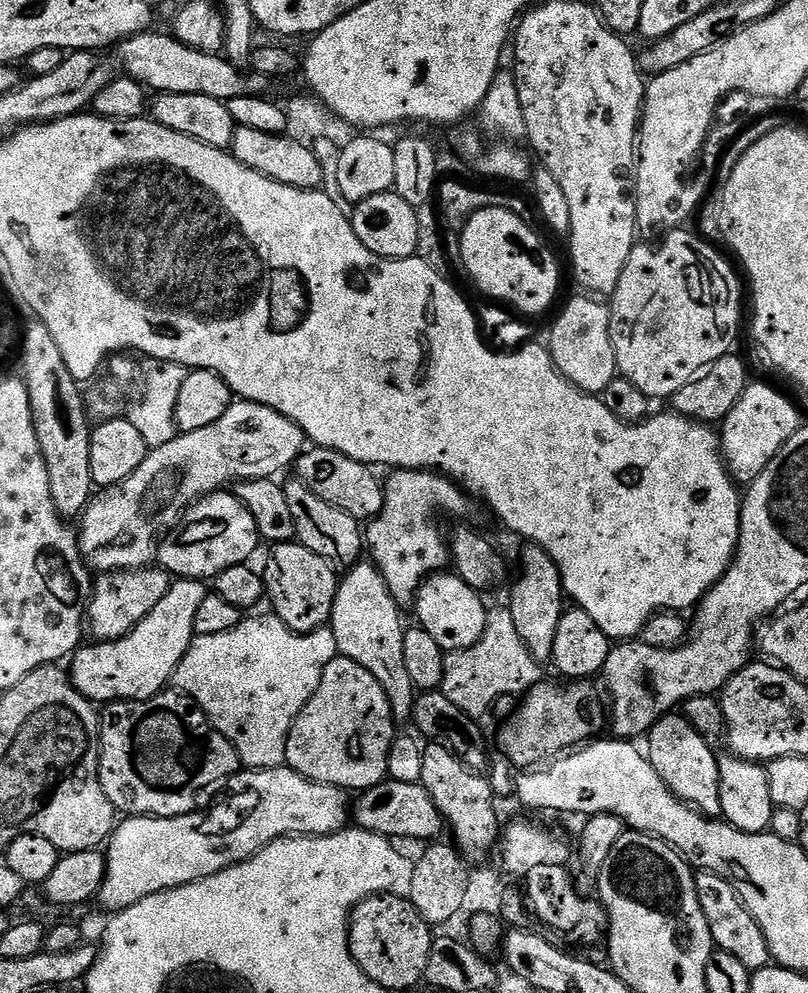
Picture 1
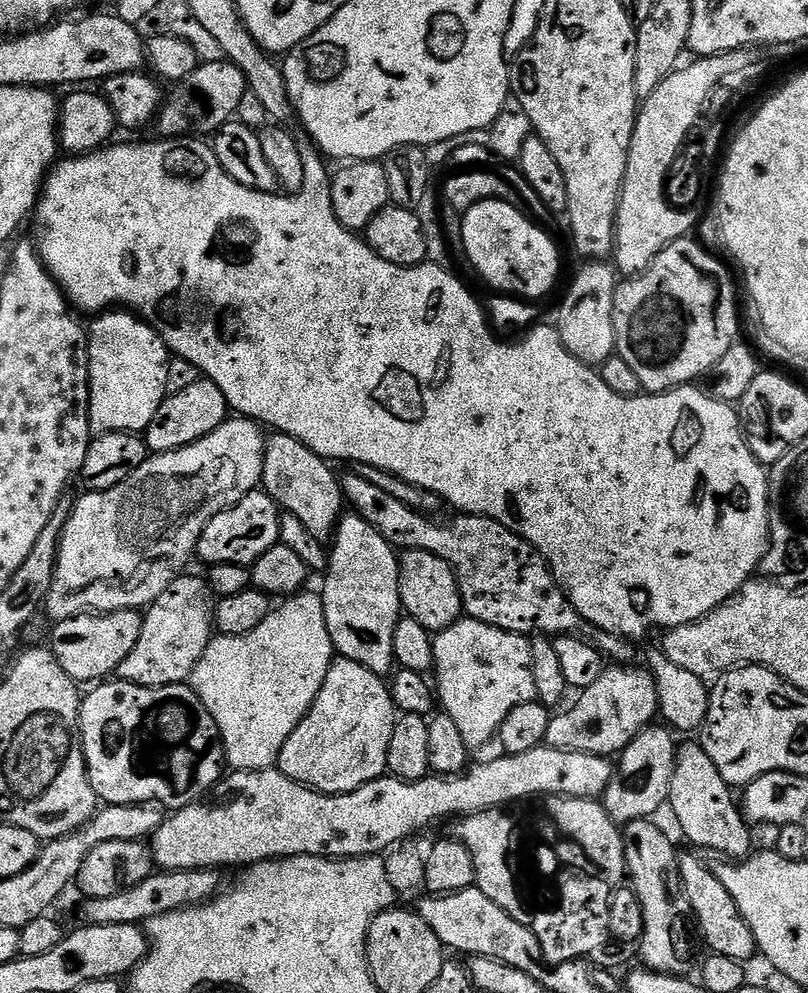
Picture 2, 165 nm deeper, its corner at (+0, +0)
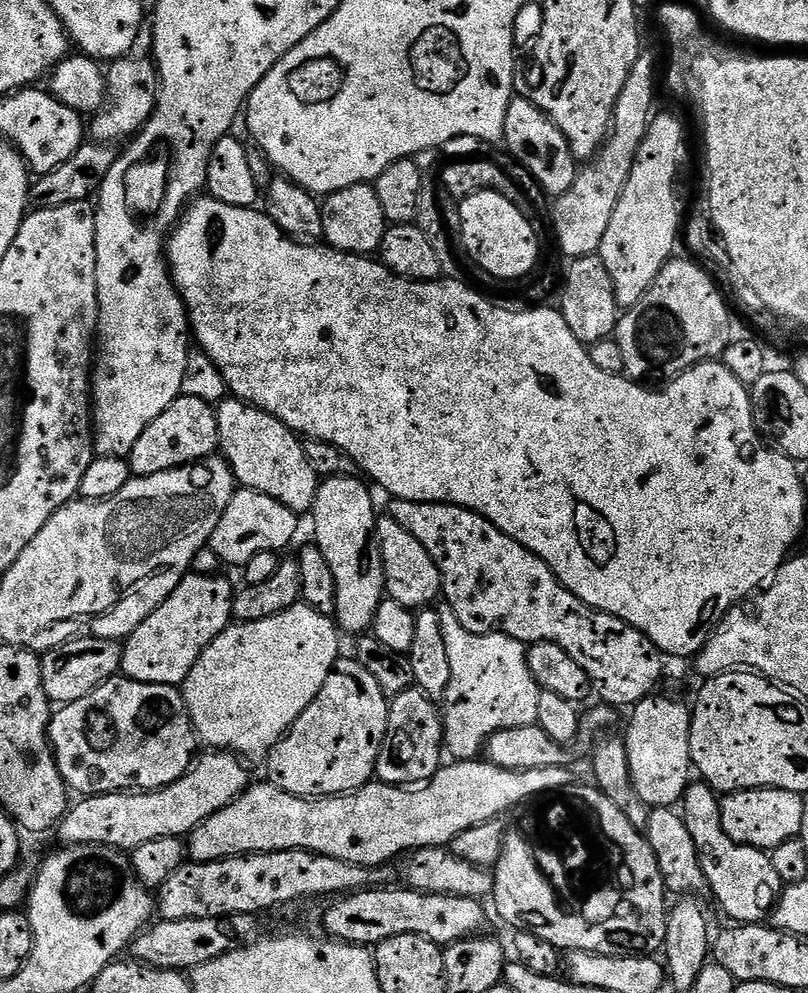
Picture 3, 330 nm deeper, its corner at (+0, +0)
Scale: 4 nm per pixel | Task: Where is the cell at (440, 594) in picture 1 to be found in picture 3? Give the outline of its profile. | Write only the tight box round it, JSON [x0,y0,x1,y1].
[376,514,444,610]

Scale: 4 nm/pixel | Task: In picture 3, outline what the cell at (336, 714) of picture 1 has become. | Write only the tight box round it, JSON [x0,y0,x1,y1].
[266,658,389,798]

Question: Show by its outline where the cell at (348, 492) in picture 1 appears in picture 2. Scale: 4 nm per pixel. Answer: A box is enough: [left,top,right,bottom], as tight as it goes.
[342,474,636,666]

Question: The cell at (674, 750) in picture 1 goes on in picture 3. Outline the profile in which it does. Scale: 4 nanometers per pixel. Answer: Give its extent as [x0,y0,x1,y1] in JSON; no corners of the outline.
[682,783,782,925]

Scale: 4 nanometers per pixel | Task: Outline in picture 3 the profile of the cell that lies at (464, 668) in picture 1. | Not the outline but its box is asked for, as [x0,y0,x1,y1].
[439,606,540,761]

